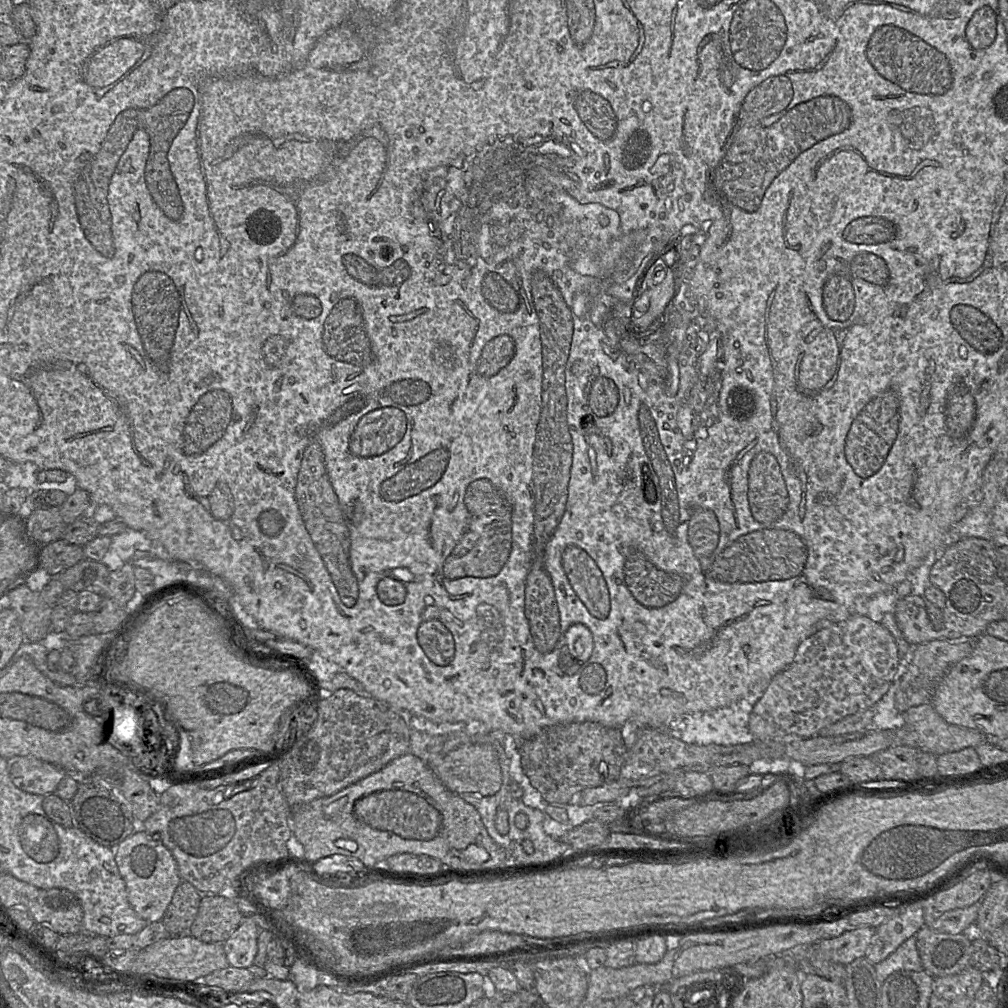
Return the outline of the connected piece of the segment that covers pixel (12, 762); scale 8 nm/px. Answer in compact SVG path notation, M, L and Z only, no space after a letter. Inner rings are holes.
M33 756L7 759L7 770L16 787L42 796L54 793L67 774L64 769Z

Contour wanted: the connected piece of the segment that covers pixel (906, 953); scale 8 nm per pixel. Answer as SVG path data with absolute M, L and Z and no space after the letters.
M916 937L906 939L894 952L874 964L878 980L883 983L892 973L900 970L922 971L923 966L916 947Z

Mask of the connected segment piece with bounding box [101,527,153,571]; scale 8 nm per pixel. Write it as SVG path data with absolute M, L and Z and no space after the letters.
M129 527L110 537L111 544L101 560L110 571L120 569L133 558L137 551L150 551L153 544L146 535Z

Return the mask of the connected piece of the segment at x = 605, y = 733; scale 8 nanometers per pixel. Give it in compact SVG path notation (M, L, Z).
M591 721L553 725L530 738L514 741L531 785L553 805L566 805L585 789L618 780L627 753L619 728Z

